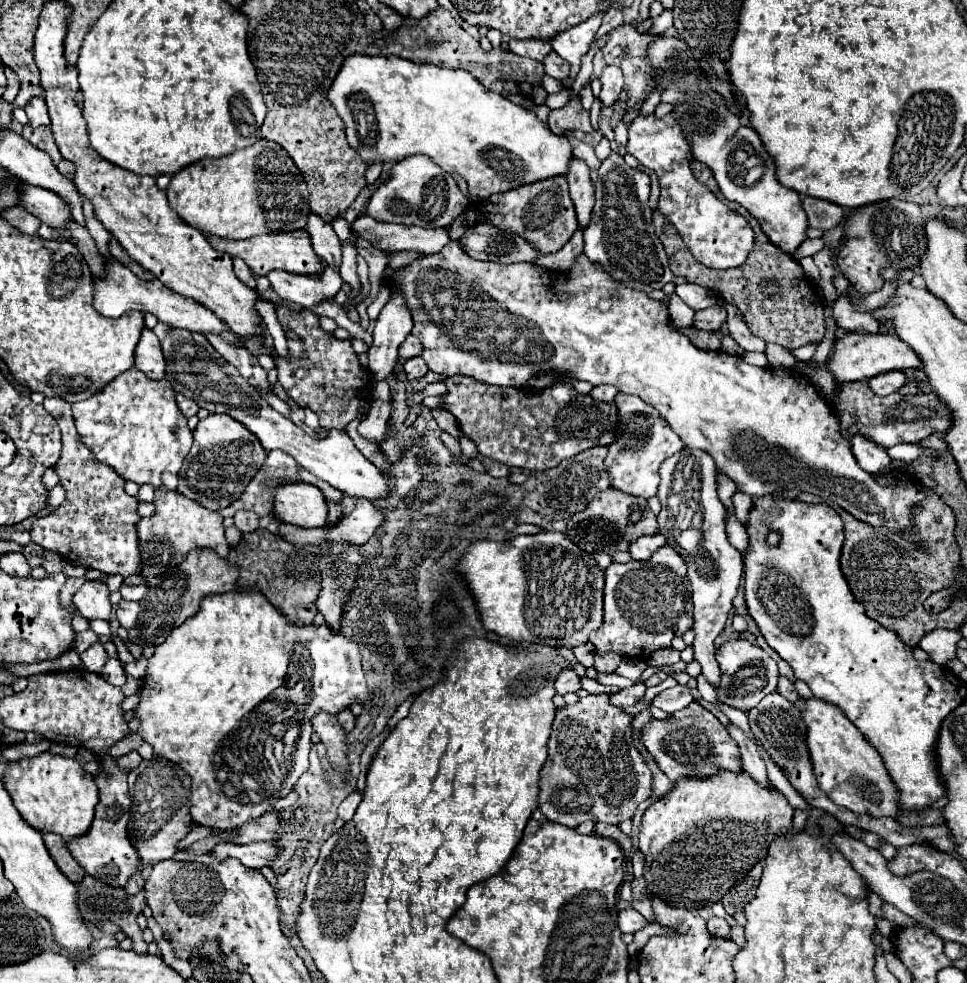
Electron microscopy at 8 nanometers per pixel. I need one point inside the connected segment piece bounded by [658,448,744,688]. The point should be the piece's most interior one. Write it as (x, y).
(689, 481)

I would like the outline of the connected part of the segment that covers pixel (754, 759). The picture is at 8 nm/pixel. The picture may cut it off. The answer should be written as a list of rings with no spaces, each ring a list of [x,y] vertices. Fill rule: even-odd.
[[[730,726],[728,732],[730,732],[730,736],[732,736],[732,738],[738,742],[738,746],[740,746],[740,752],[742,752],[742,768],[744,768],[744,772],[748,772],[758,784],[768,786],[768,788],[774,788],[772,782],[770,782],[770,778],[768,778],[764,760],[760,758],[758,750],[756,750],[756,744],[754,744],[750,738],[746,738],[746,734],[744,734],[740,728],[736,728],[736,726]]]

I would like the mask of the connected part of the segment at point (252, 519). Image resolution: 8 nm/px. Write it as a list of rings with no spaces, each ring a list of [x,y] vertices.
[[[238,510],[234,514],[234,526],[240,532],[254,532],[258,528],[258,514],[250,510]]]

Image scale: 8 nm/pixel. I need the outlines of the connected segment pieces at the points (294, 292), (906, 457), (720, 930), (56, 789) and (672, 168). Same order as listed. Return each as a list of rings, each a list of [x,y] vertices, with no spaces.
[[[328,266],[320,280],[290,274],[284,270],[272,270],[272,274],[268,274],[268,280],[270,280],[272,290],[282,300],[298,304],[302,308],[310,308],[324,300],[334,298],[342,286],[340,272],[334,270],[334,266]]]
[[[896,444],[896,446],[888,448],[886,452],[888,452],[890,460],[902,460],[902,462],[912,462],[912,460],[916,460],[922,454],[936,456],[934,452],[930,452],[930,450],[926,450],[926,448],[918,446],[918,444]]]
[[[712,916],[708,922],[706,922],[706,928],[710,934],[718,936],[718,938],[730,938],[730,924],[724,920],[724,918],[716,918]]]
[[[50,752],[34,758],[20,758],[10,762],[4,772],[4,786],[20,812],[20,816],[38,832],[58,834],[64,840],[74,840],[90,830],[94,808],[98,804],[98,788],[92,774],[84,772],[80,762]]]
[[[640,116],[640,118],[634,118],[630,128],[628,128],[628,152],[632,156],[636,156],[640,160],[642,166],[654,170],[660,178],[660,206],[658,210],[674,224],[674,228],[678,230],[678,234],[682,236],[682,240],[686,242],[688,250],[694,254],[694,258],[698,262],[702,262],[704,266],[710,266],[710,268],[716,268],[716,270],[728,270],[728,268],[736,268],[736,266],[742,266],[754,246],[754,232],[750,228],[747,220],[738,213],[730,210],[726,204],[722,204],[712,192],[708,186],[700,184],[692,170],[690,170],[690,160],[686,158],[690,148],[688,148],[688,142],[686,138],[682,136],[680,132],[680,126],[674,118],[666,116],[662,120],[656,120],[654,116]]]

